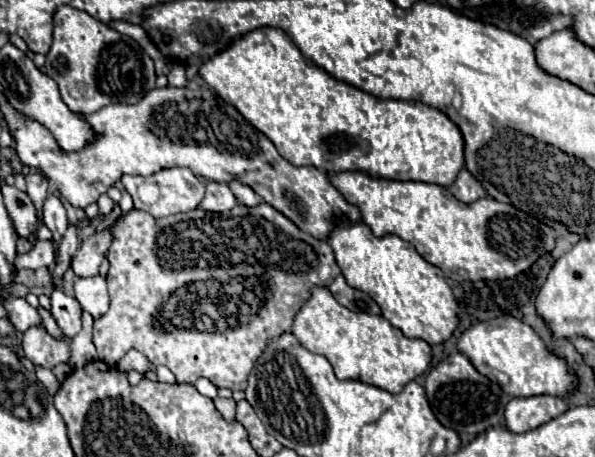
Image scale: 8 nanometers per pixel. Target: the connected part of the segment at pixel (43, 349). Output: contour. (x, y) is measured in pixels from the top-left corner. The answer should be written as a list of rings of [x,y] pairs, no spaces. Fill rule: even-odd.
[[[43,325],[25,331],[25,357],[33,365],[53,369],[57,363],[69,361],[69,343],[53,339]]]

